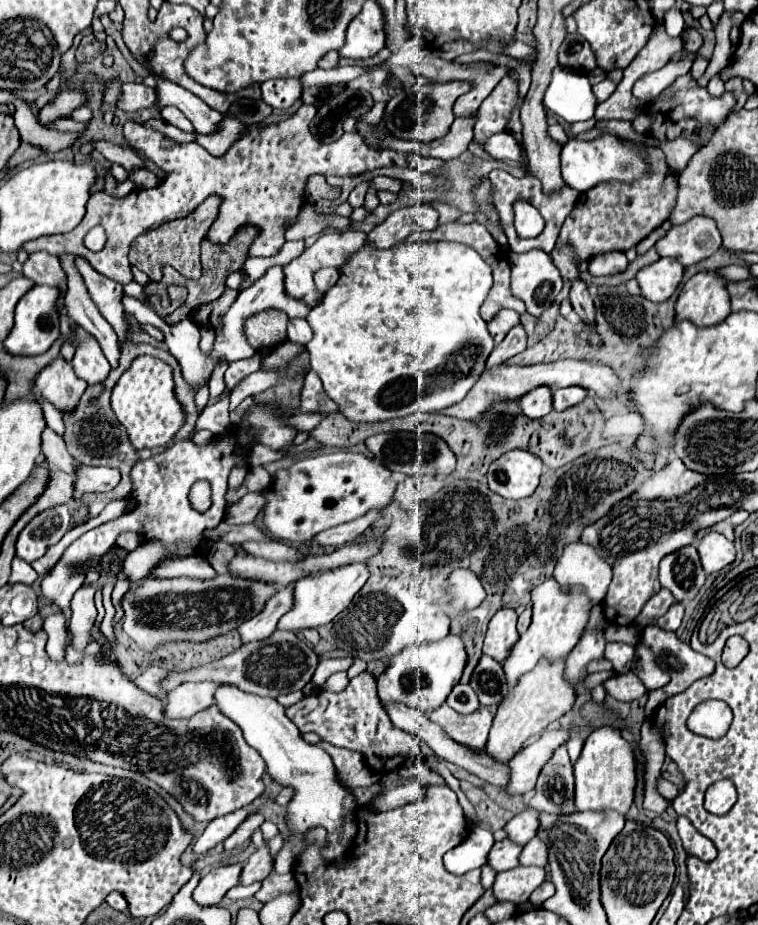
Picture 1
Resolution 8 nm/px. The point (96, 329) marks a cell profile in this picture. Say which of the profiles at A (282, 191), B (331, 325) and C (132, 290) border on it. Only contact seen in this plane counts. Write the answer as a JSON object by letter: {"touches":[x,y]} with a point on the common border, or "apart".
{"A":{"touches":[66,253]},"B":"apart","C":"apart"}

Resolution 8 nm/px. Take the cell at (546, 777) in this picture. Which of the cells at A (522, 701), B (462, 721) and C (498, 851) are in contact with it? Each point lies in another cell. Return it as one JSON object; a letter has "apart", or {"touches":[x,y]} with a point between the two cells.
{"A":"apart","B":"apart","C":"apart"}

